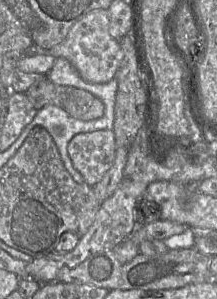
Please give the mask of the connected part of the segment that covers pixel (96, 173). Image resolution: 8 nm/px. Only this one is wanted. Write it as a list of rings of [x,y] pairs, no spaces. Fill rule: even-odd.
[[[97,130],[75,135],[68,145],[68,153],[74,168],[83,176],[86,184],[94,186],[112,167],[116,157],[117,145],[113,130]]]

